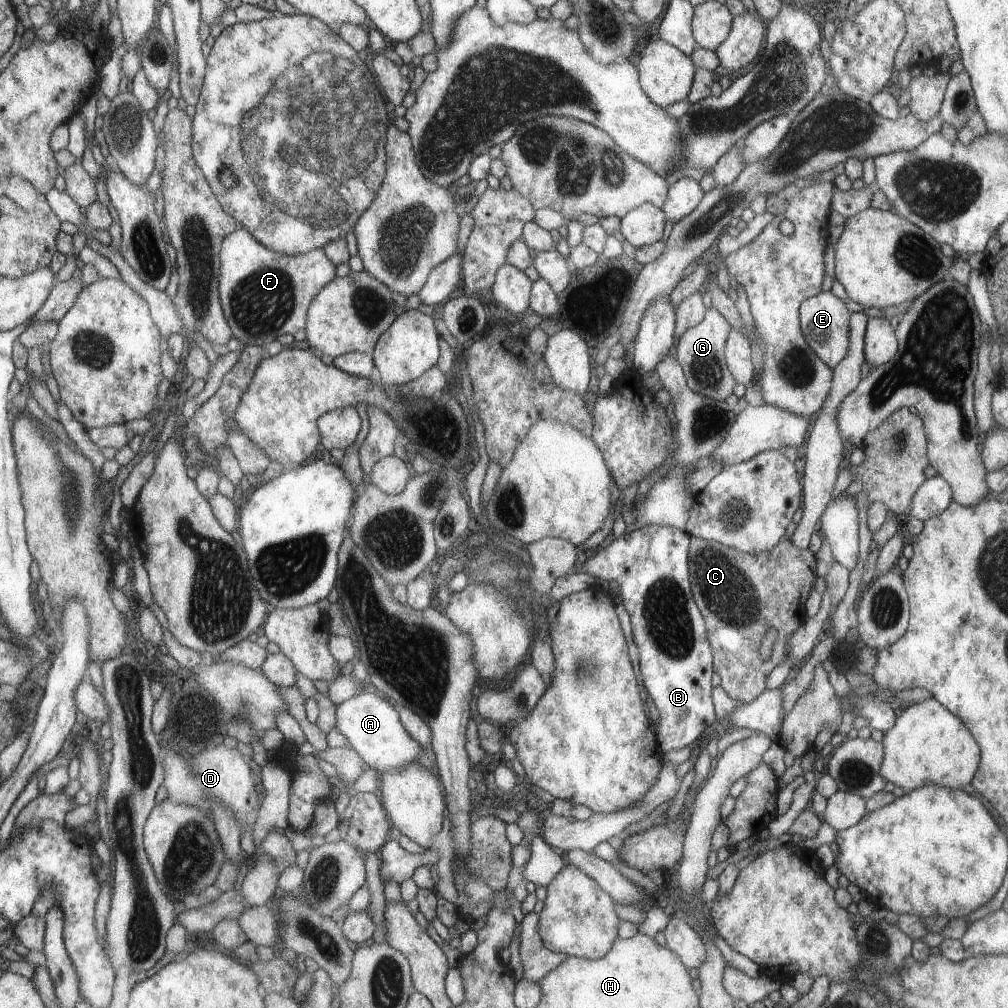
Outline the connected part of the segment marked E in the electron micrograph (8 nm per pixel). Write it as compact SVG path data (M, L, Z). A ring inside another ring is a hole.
M823 291L806 298L798 309L802 334L809 343L811 350L831 369L847 354L849 346L849 312L839 298L830 291Z

